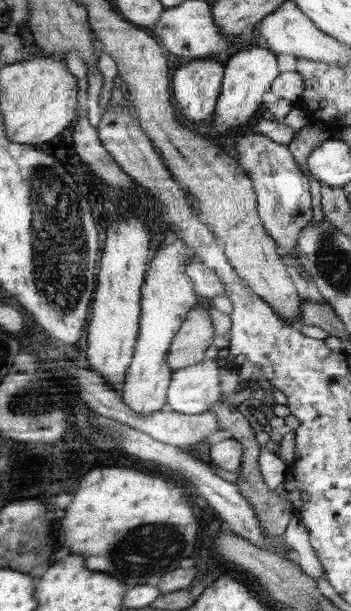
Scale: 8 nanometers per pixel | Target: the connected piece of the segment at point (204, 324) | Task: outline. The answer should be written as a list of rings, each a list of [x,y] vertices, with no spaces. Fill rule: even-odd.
[[[206,305],[195,307],[173,339],[167,360],[177,370],[198,364],[214,340],[215,328]]]

